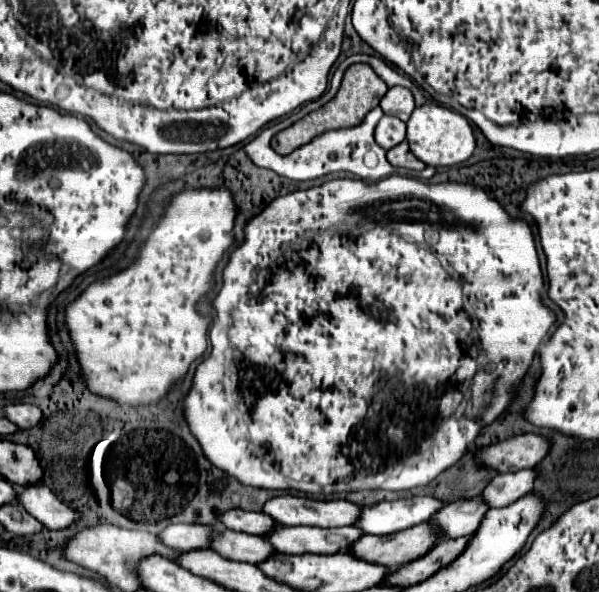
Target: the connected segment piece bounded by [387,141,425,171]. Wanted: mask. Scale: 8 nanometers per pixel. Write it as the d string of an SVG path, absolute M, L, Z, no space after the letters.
M403 141L403 143L399 143L397 147L389 149L389 151L387 151L387 159L389 159L389 163L391 163L393 167L403 167L403 169L409 169L409 171L423 171L423 169L425 169L425 163L419 161L419 159L411 153L407 141Z

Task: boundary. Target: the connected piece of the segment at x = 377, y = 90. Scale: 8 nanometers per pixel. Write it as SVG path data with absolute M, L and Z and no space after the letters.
M355 63L351 65L345 75L343 75L343 81L341 81L341 87L337 91L337 95L327 103L323 105L321 109L305 115L303 119L299 119L297 123L293 123L291 127L279 131L273 141L271 141L271 147L279 153L279 155L289 155L293 153L295 149L299 149L301 145L309 143L311 139L315 139L317 135L325 133L325 131L331 131L331 129L341 129L341 127L355 127L359 125L365 115L379 105L381 97L387 93L387 85L381 81L381 77L377 77L377 73L373 73L373 69L365 63Z

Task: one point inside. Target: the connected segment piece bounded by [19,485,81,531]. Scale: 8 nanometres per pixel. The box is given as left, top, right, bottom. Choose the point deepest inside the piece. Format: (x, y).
(38, 501)

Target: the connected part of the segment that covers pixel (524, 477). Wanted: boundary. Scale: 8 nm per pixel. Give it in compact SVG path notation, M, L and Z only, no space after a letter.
M535 469L511 473L511 475L497 475L491 485L483 491L489 507L505 507L509 503L515 503L523 495L531 493L533 483L535 483Z

